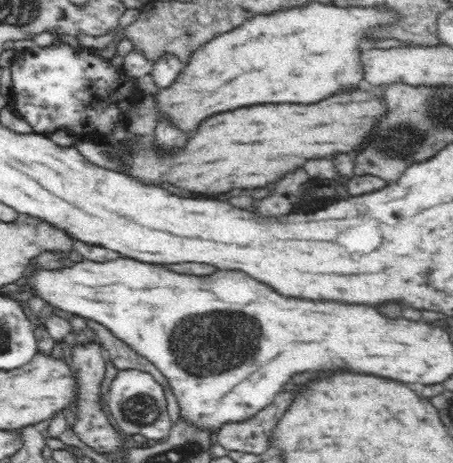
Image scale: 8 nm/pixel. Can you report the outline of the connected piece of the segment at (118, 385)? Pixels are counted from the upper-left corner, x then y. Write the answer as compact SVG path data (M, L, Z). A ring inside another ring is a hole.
M136 369L119 370L110 392L107 396L106 407L111 412L122 435L136 436L142 434L148 440L164 440L173 426L167 409L164 388L151 374Z

